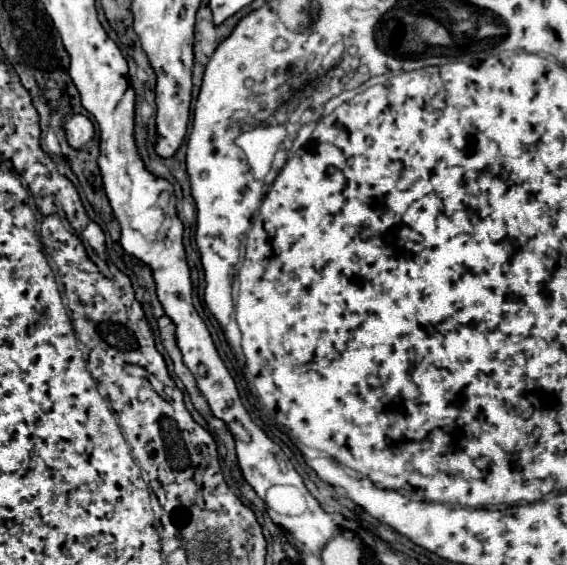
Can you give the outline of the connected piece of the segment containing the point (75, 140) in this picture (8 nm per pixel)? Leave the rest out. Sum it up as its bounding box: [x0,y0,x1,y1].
[64,115,94,149]

